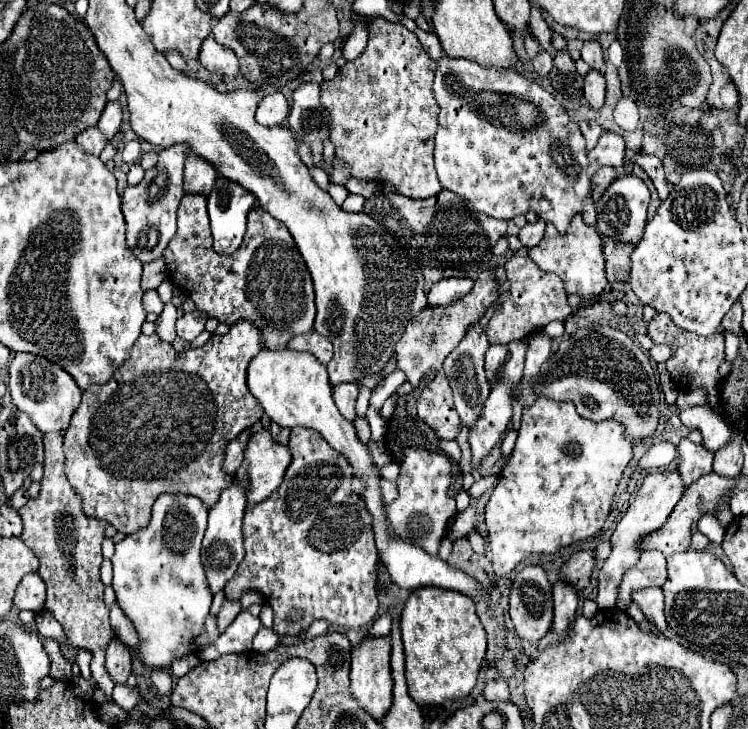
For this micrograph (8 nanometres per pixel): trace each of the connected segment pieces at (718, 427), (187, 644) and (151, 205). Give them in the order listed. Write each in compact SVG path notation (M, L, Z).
M683 408L679 410L679 420L689 428L701 430L701 446L709 452L721 450L731 442L731 426L723 422L723 418L711 408Z
M161 494L153 504L153 516L147 528L125 536L123 542L115 544L113 562L113 590L123 612L131 618L137 636L137 658L153 670L171 670L173 660L189 654L199 654L213 640L217 640L217 620L209 614L213 594L207 590L207 576L201 562L201 540L207 528L207 506L185 494Z
M169 146L159 152L159 160L145 172L145 178L137 186L127 186L123 192L121 210L127 222L127 246L145 264L159 258L177 232L177 208L183 190L183 166L187 160L187 146Z

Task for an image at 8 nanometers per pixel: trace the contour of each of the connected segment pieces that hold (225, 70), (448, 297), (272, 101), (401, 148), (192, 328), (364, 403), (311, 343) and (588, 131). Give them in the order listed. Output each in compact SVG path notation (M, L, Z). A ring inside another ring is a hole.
M207 36L207 40L201 46L199 62L209 70L217 72L221 76L237 76L239 74L239 62L233 50L217 44L213 36Z
M445 278L431 286L427 300L431 306L451 306L455 300L469 294L473 288L473 280L469 278Z
M273 92L273 94L267 94L259 108L257 108L257 122L261 122L263 126L275 126L275 124L281 124L287 120L287 114L289 114L289 106L287 106L287 98L281 94L281 92Z
M373 18L369 22L369 44L359 58L347 62L333 80L321 82L321 102L331 116L331 140L335 154L349 162L351 174L361 180L393 184L399 194L415 200L425 200L443 190L433 164L435 130L439 106L435 102L433 84L435 60L427 56L419 38L403 24L389 22L385 18Z
M191 312L191 314L183 314L177 320L177 336L191 342L195 340L203 330L205 330L205 322L207 322L207 314L197 316L199 312Z
M361 386L361 388L359 388L359 396L357 396L357 414L359 414L359 416L363 416L365 410L369 408L371 392L373 392L373 390L367 388L367 386Z
M315 330L291 338L291 342L289 342L287 346L289 346L291 350L305 350L305 352L311 352L321 364L327 364L327 362L331 360L331 354L333 354L331 342L325 340L321 334L317 334Z
M589 120L579 122L579 128L581 128L581 134L583 134L585 140L587 140L587 150L591 150L591 148L597 144L597 138L601 136L603 128L601 128L597 122L589 122Z

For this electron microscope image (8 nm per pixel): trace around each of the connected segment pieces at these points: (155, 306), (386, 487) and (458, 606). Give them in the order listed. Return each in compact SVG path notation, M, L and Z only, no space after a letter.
M155 290L145 292L145 296L143 296L143 306L145 306L147 312L153 312L153 314L159 314L159 310L163 310L163 302L159 300L159 296L157 296Z
M381 480L381 490L383 490L383 500L385 500L385 504L391 504L391 502L397 498L397 486L395 486L395 482Z
M431 586L413 590L403 606L401 634L405 650L405 678L409 694L417 704L441 704L443 700L465 698L473 690L477 674L485 660L487 634L481 626L481 620L475 612L475 602L471 602L471 598L453 590L439 590Z

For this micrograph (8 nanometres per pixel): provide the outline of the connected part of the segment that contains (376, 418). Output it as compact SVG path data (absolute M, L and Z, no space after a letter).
M369 408L367 410L367 420L369 420L369 426L371 426L371 440L373 442L383 440L383 436L385 436L385 420L381 418L381 414L375 412L373 408Z

